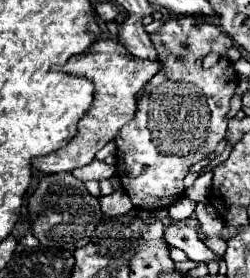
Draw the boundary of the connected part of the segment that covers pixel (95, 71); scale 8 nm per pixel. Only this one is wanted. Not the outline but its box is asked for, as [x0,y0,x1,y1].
[31,40,161,174]

